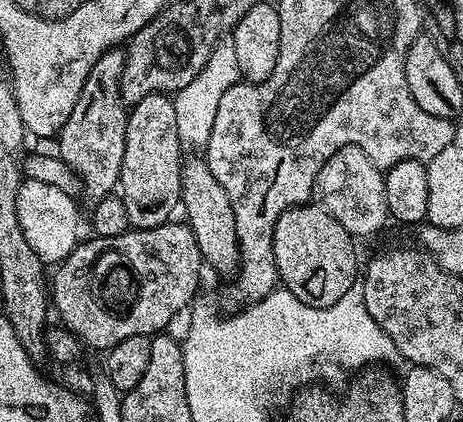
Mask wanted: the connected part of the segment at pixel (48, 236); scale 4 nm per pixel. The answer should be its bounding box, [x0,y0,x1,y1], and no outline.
[19,177,81,264]

